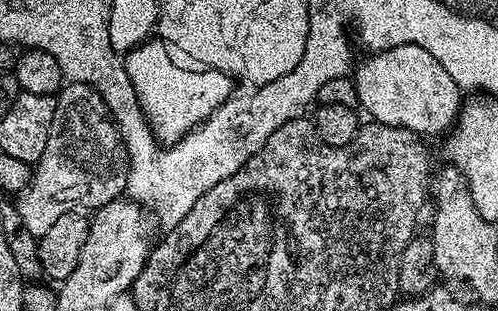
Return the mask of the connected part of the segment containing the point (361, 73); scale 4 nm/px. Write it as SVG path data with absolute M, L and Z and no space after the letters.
M398 45L397 48L376 51L360 67L356 67L353 81L358 94L359 106L366 110L370 119L389 124L391 127L403 127L420 136L427 134L442 135L450 131L462 109L463 92L458 84L446 72L445 68L425 48L419 45Z

